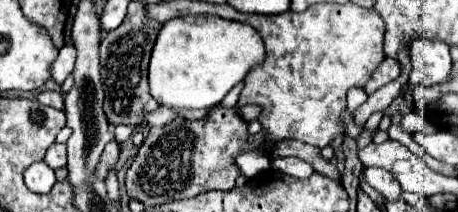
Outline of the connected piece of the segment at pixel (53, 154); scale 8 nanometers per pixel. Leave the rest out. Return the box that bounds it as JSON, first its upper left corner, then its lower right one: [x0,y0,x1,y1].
[45,143,67,169]

